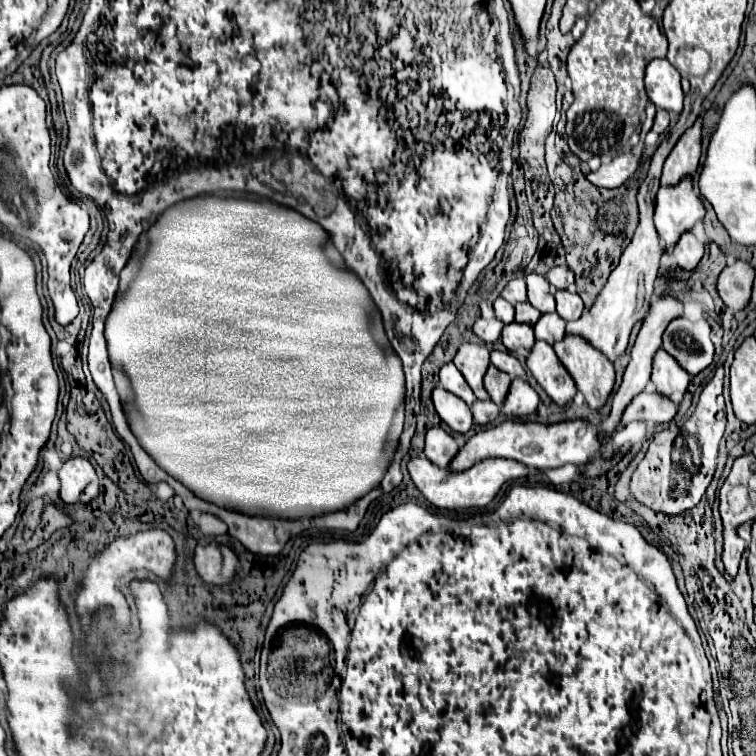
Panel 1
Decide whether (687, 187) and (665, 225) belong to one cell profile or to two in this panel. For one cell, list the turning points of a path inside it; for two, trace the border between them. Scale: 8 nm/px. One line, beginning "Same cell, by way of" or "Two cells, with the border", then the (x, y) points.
Same cell, by way of (679, 210), (664, 215)

